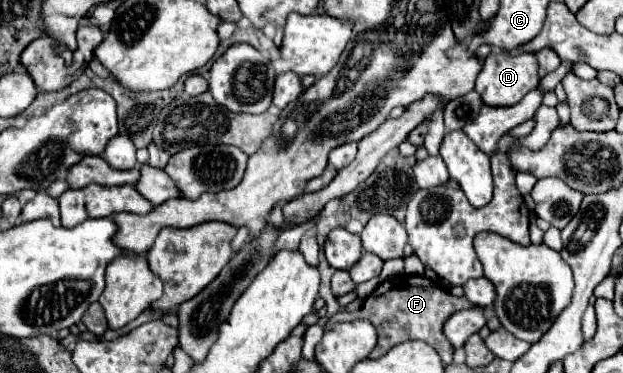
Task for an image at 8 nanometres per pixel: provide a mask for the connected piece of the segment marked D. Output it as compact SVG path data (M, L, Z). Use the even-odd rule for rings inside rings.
M491 51L485 61L483 61L483 69L477 77L475 83L475 91L481 95L483 103L489 107L509 107L515 105L523 99L525 93L529 93L531 89L535 89L539 85L539 77L537 77L537 59L533 53L521 53L511 57L507 51Z

